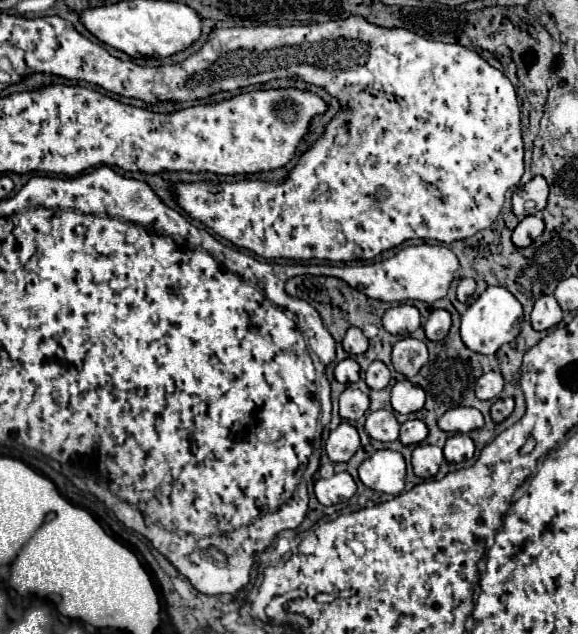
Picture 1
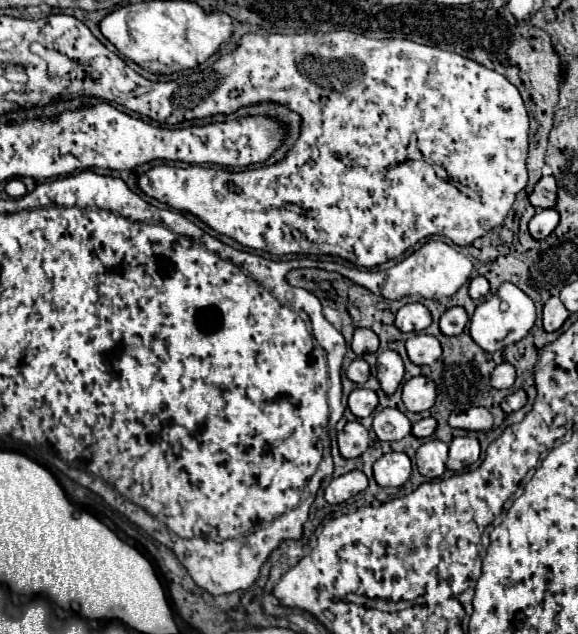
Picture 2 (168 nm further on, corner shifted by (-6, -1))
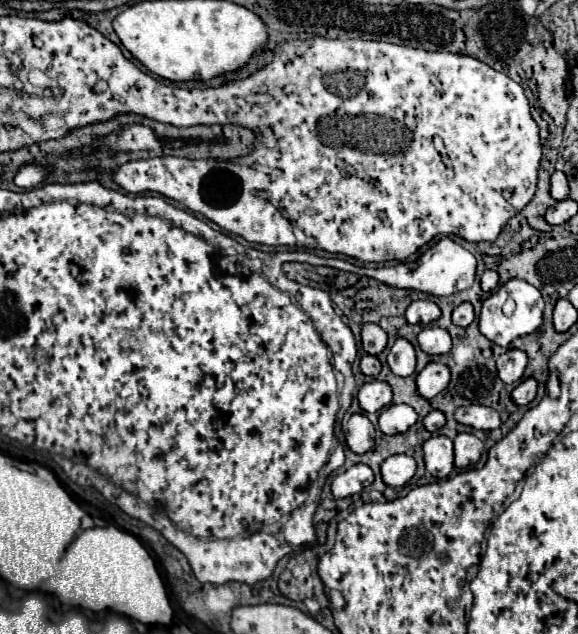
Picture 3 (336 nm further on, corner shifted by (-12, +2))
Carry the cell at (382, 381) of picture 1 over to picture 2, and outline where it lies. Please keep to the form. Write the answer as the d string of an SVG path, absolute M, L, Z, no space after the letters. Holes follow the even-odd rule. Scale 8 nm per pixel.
M382 352L378 356L378 380L386 394L392 394L404 378L404 362L398 352Z

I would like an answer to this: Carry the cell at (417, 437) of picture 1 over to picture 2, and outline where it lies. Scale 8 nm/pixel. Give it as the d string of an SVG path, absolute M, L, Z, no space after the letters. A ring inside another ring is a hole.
M422 418L412 426L412 434L418 438L430 438L436 430L436 420L434 418Z

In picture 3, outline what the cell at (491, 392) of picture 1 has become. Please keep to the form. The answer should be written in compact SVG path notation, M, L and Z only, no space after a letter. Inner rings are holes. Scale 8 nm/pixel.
M518 349L506 351L506 353L500 355L498 361L496 361L500 379L502 379L504 383L516 383L516 381L520 381L526 363L528 363L528 357L526 357L524 351L518 351Z

